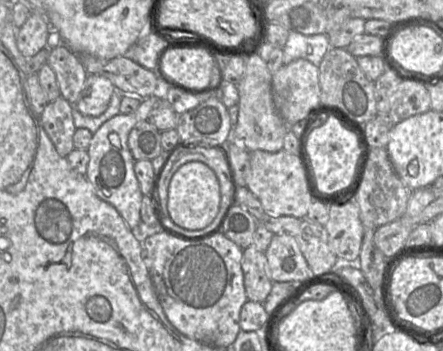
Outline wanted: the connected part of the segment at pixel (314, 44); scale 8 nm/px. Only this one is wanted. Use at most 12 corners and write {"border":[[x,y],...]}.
{"border":[[289,31],[283,64],[302,58],[318,67],[329,48],[327,34]]}

